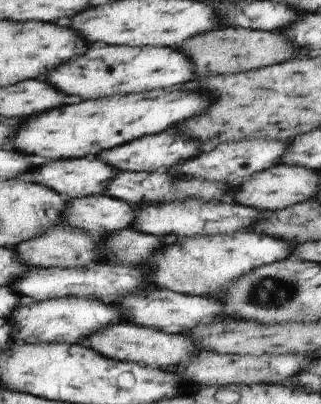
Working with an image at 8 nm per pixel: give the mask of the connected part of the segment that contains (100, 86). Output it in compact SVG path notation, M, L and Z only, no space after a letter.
M91 43L81 59L73 59L61 67L55 67L47 75L47 83L63 91L65 95L78 95L81 100L97 99L107 95L143 93L151 89L167 89L171 85L181 85L191 81L195 75L191 71L191 61L169 47L117 47L105 43Z

